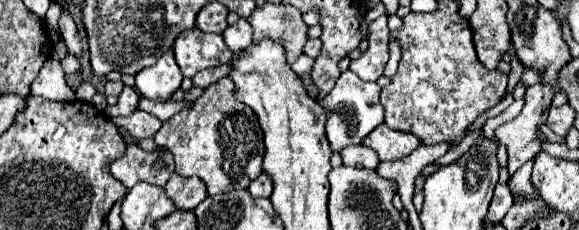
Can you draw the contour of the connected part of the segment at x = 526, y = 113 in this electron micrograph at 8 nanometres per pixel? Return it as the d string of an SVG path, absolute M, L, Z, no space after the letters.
M535 84L535 86L527 88L525 96L523 96L525 106L523 106L521 114L515 120L511 120L495 130L499 144L505 144L509 150L509 164L507 164L509 178L527 160L531 160L539 154L541 140L537 138L535 130L547 120L545 112L549 110L553 92L557 92L557 88L553 88L551 84Z

